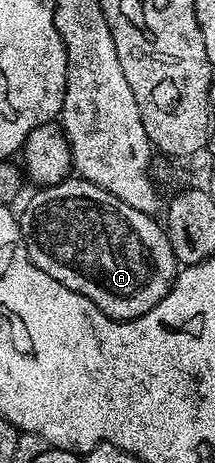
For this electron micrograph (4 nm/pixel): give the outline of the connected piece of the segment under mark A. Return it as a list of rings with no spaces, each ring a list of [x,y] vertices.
[[[70,176],[64,182],[56,182],[53,186],[46,186],[38,189],[36,192],[38,194],[30,196],[29,203],[25,206],[25,211],[20,211],[19,221],[21,224],[21,234],[25,238],[25,246],[29,249],[31,260],[39,268],[43,268],[43,272],[47,272],[47,276],[59,280],[59,284],[63,284],[83,296],[87,296],[106,316],[118,320],[143,316],[143,312],[151,312],[151,308],[155,308],[155,304],[159,304],[159,300],[163,300],[163,296],[167,296],[167,292],[173,286],[174,278],[177,277],[179,265],[172,254],[171,244],[168,243],[168,236],[164,225],[158,220],[156,222],[156,217],[153,214],[144,214],[141,210],[131,208],[131,204],[123,204],[123,200],[111,196],[111,192],[86,182],[80,176]]]

